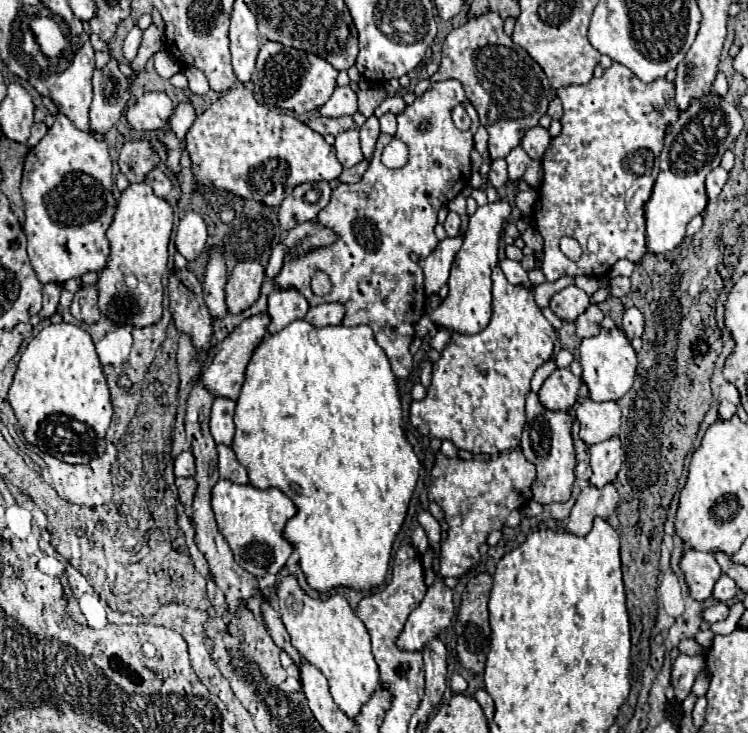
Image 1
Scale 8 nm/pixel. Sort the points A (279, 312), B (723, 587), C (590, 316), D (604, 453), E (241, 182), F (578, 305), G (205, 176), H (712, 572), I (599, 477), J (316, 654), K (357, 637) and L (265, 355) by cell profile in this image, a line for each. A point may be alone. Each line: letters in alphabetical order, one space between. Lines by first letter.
A
B
C
D I
E G
F
H
J K
L

